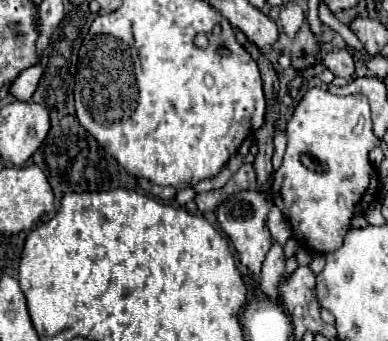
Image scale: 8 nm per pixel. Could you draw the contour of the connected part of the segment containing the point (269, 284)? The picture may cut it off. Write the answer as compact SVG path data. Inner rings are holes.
M274 242L270 252L266 254L264 258L264 264L262 264L262 282L260 282L260 288L264 294L268 294L270 298L276 298L276 290L278 290L278 282L282 278L282 272L284 272L284 266L286 266L286 256L284 256L284 248L282 244Z

